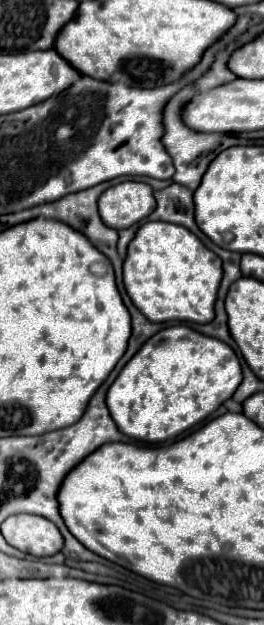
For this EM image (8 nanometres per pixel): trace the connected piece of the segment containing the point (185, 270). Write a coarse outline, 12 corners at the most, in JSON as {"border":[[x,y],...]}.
{"border":[[145,222],[123,262],[151,322],[211,322],[219,256]]}

